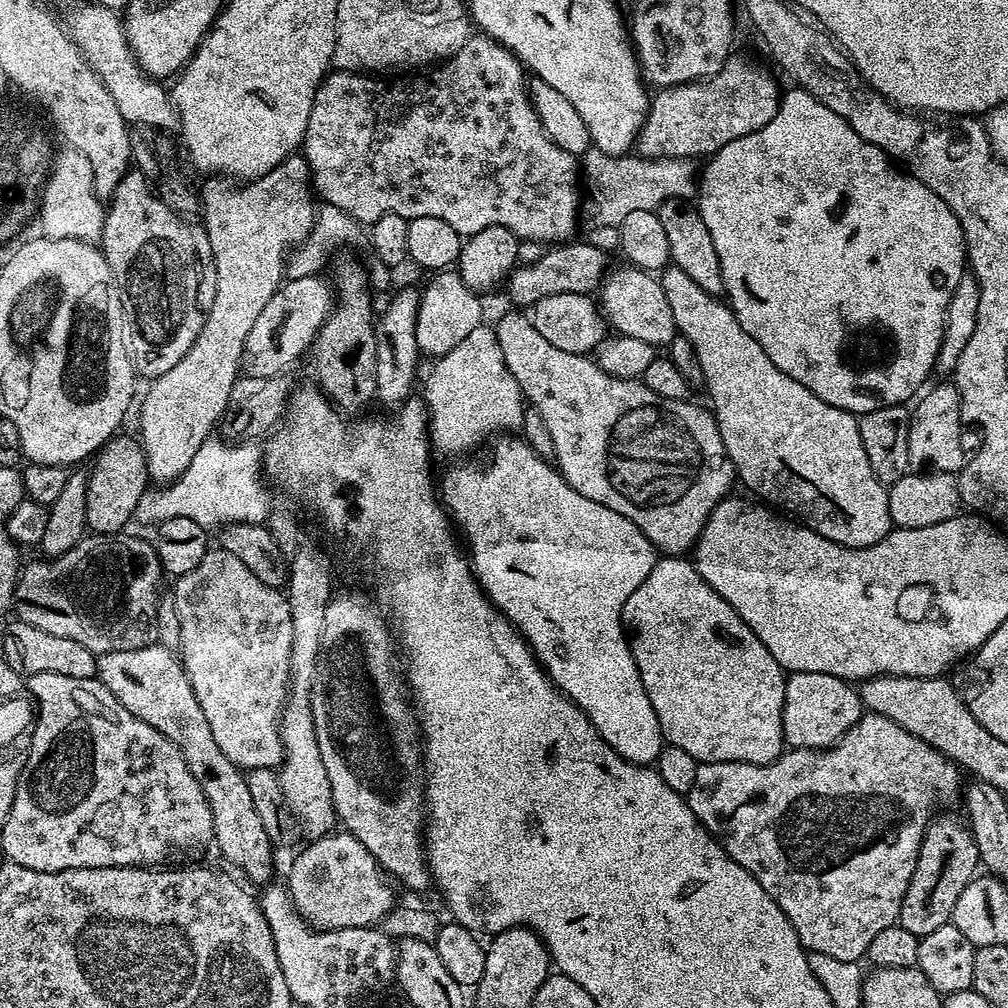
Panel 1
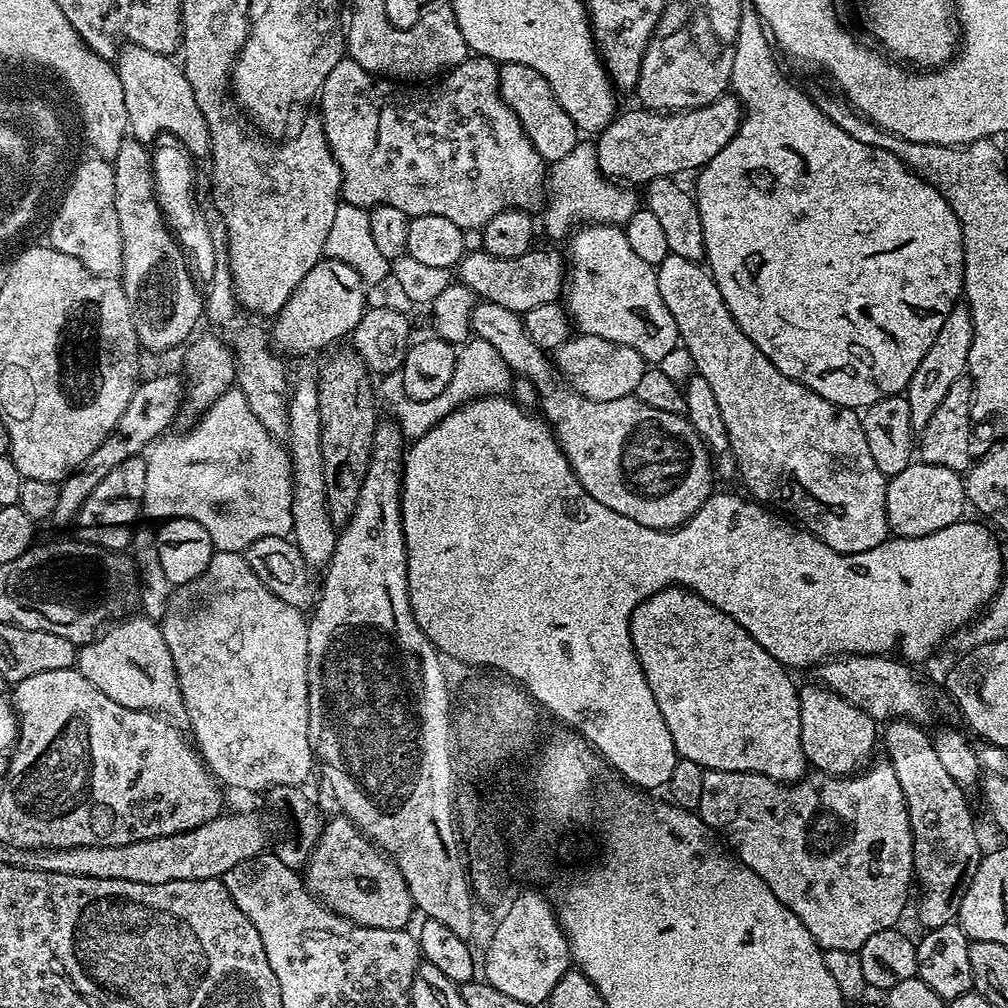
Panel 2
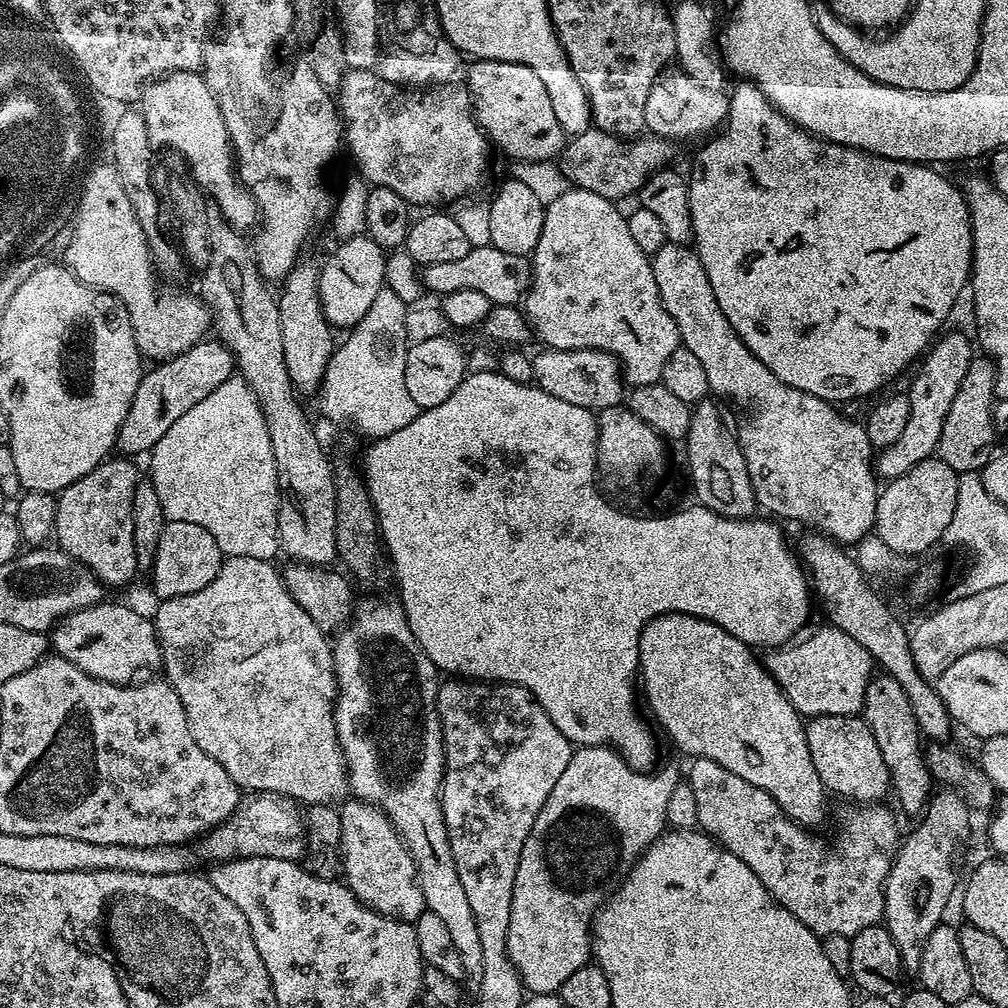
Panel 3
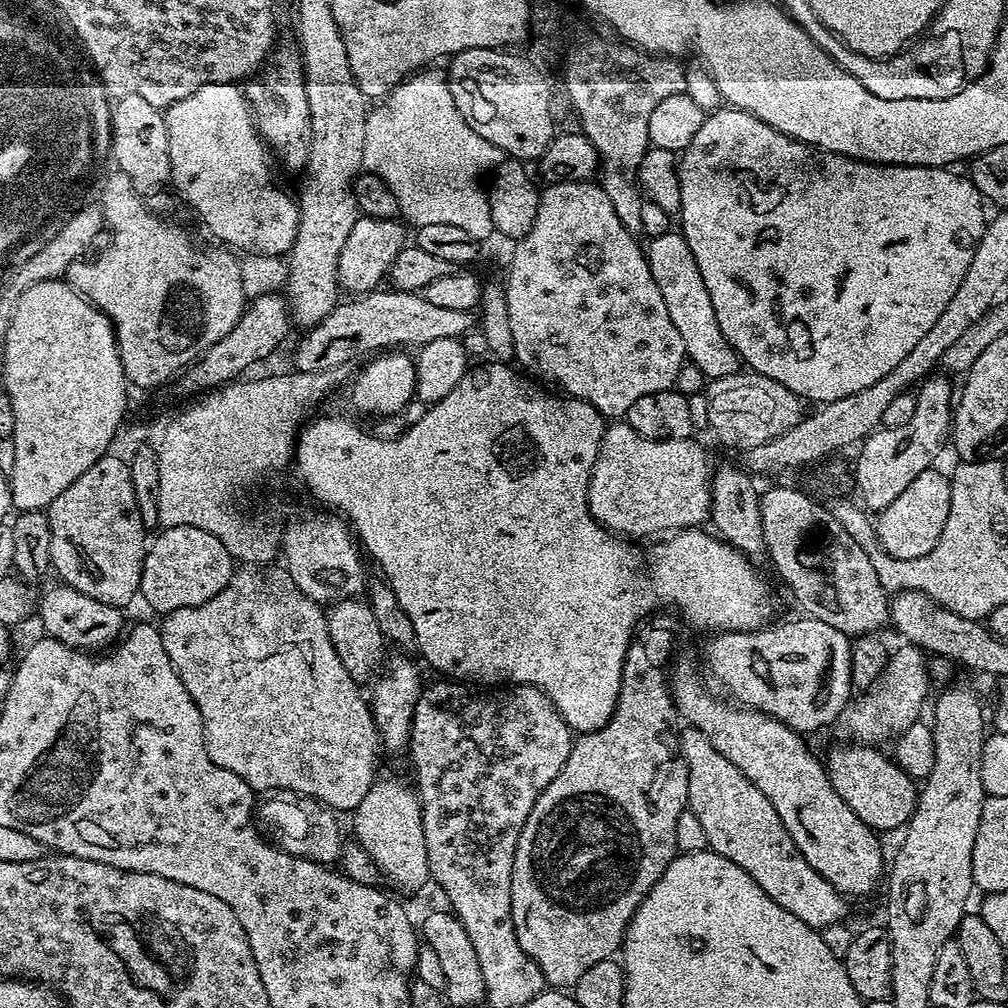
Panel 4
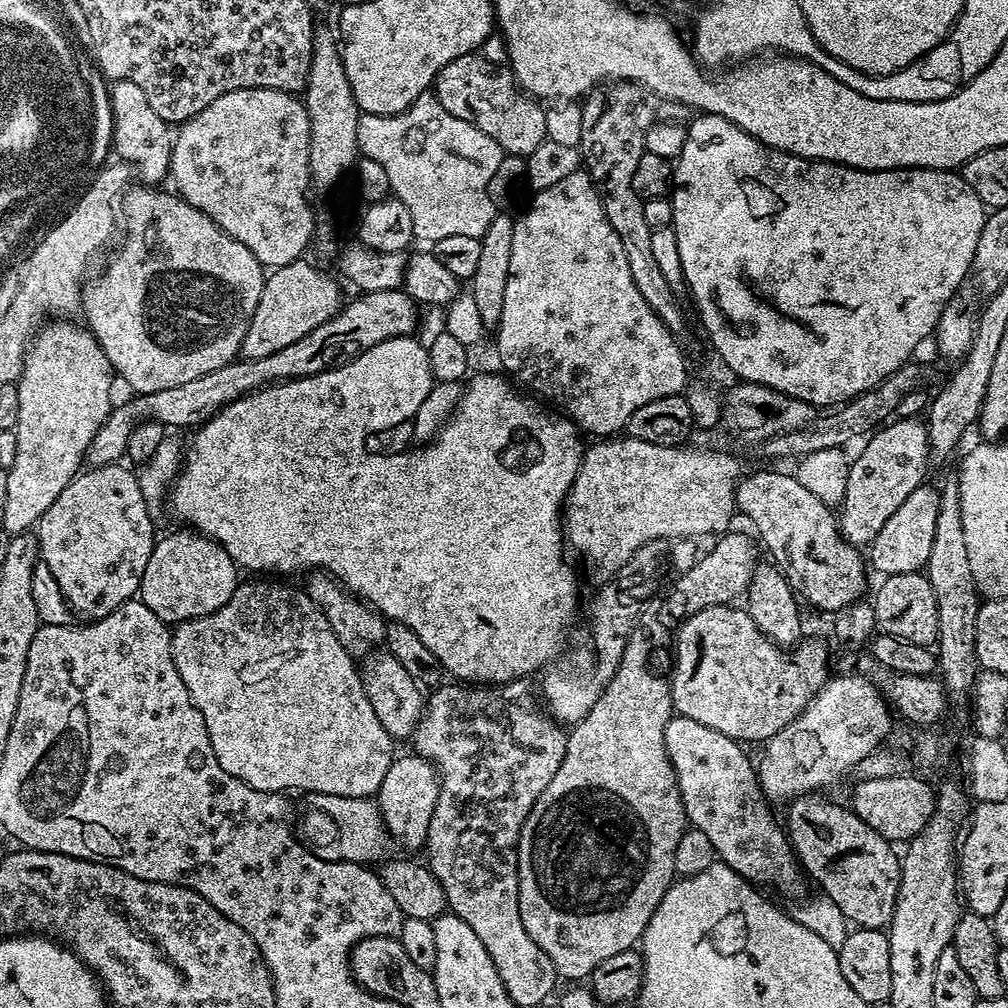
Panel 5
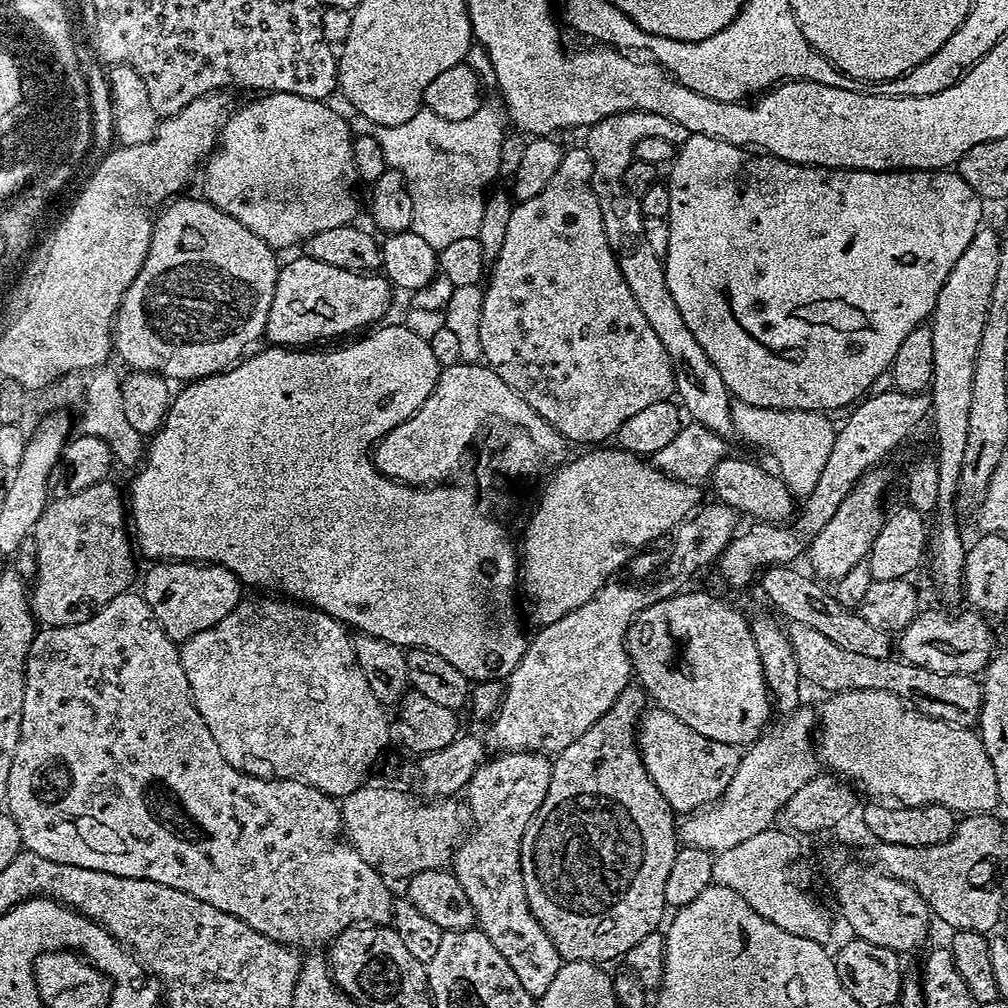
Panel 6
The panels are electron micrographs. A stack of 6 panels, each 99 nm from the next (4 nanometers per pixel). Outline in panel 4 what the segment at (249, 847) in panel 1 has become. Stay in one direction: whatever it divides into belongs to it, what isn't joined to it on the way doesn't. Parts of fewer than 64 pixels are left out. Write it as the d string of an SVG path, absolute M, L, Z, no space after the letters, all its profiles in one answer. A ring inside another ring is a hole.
M56 582L53 588L42 592L38 600L38 616L39 612L40 624L48 631L45 633L51 639L89 654L111 649L121 639L126 628L123 616L125 613L121 609L113 604L98 602L98 598L90 598L63 582Z

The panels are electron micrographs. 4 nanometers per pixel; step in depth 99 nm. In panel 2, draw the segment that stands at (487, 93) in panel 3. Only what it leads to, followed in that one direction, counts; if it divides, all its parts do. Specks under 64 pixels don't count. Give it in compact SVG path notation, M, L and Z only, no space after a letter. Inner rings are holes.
M504 64L500 68L500 93L504 101L514 110L518 122L522 122L522 130L530 138L534 150L544 161L551 162L558 158L566 158L570 150L578 143L576 123L562 110L558 98L554 98L554 90L550 90L550 82L525 64Z

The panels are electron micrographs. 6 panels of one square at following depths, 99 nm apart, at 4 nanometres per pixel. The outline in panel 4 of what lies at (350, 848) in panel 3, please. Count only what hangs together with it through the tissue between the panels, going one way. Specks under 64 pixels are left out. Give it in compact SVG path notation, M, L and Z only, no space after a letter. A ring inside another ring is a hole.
M377 779L370 790L366 790L366 798L358 802L350 819L352 832L356 835L355 843L364 848L377 864L379 875L404 892L416 892L424 883L429 883L430 877L420 797L409 785L408 788L400 780Z

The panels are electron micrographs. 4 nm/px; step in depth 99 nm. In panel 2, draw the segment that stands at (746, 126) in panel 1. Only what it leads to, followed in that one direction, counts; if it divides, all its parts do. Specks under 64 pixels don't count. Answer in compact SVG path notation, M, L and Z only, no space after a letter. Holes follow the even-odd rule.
M732 94L719 96L714 102L701 108L691 108L689 112L665 114L651 110L639 111L621 111L594 140L601 174L609 180L623 182L628 186L646 186L651 180L657 180L662 176L676 178L679 177L679 172L695 173L708 164L710 158L714 158L714 154L718 154L718 150L722 150L722 146L730 142L730 138L734 138L742 119L742 104Z

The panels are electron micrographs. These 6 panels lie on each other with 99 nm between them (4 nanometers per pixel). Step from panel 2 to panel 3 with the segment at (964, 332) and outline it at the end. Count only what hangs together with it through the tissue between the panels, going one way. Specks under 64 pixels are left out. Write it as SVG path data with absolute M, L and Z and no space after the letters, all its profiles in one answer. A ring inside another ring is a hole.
M945 331L925 351L915 369L916 377L913 378L912 385L906 389L910 402L910 422L906 422L906 427L898 437L898 442L894 442L888 448L879 449L875 457L874 467L877 477L885 481L906 474L906 470L918 466L918 462L929 459L935 453L938 442L942 438L942 422L946 422L946 414L954 403L954 394L958 394L962 377L965 376L970 362L974 359L973 341L971 339L968 341L960 332L947 332Z

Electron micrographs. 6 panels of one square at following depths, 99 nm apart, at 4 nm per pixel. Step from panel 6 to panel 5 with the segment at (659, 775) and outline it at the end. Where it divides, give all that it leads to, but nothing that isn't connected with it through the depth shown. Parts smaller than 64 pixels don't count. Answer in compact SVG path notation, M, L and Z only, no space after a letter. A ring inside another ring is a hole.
M673 715L664 731L664 746L676 771L684 815L691 827L710 838L719 863L730 866L757 886L769 884L784 896L803 897L805 873L792 851L787 831L776 825L768 809L771 807L760 791L753 761L751 764L740 749L741 741L726 738L726 734L718 734L718 730L702 726L694 718Z

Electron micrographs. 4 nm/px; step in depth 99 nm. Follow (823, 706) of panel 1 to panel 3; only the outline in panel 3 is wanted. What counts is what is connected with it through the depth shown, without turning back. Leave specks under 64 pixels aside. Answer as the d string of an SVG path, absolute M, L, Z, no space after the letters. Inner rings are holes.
M814 716L807 721L804 733L806 734L806 742L810 750L810 758L814 758L814 770L818 770L818 778L824 783L825 789L827 789L831 795L833 792L834 795L841 796L844 800L852 800L848 802L855 802L860 806L883 801L883 796L886 794L889 795L892 779L888 773L888 767L886 766L885 760L882 758L881 752L878 751L878 742L874 742L874 734L870 730L870 726L860 716Z

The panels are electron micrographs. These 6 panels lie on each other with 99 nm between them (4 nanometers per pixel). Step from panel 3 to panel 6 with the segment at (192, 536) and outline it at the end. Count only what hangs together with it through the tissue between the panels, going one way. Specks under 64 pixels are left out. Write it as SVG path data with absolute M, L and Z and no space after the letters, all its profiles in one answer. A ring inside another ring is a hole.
M169 560L167 562L156 562L144 576L144 588L142 595L150 606L154 618L166 630L166 634L174 641L183 642L189 640L194 634L222 622L234 606L238 606L242 599L242 585L238 577L230 570L226 570L223 564L205 564L203 562L193 562L190 560Z

